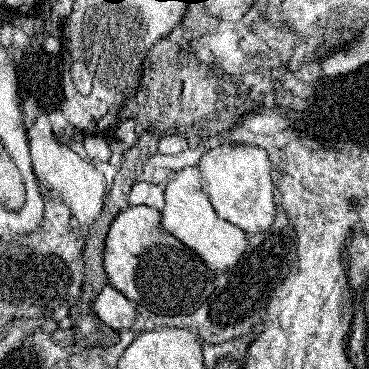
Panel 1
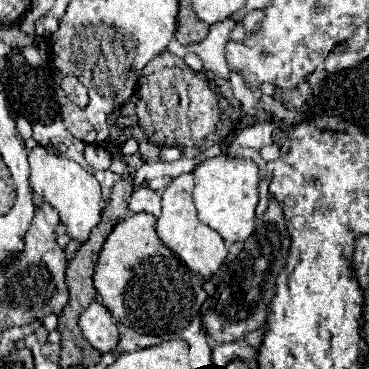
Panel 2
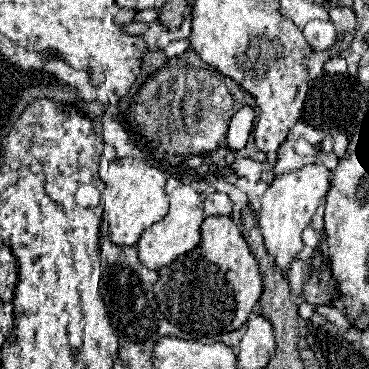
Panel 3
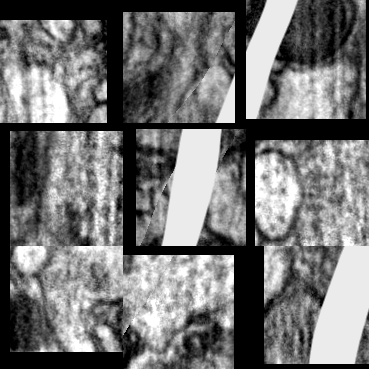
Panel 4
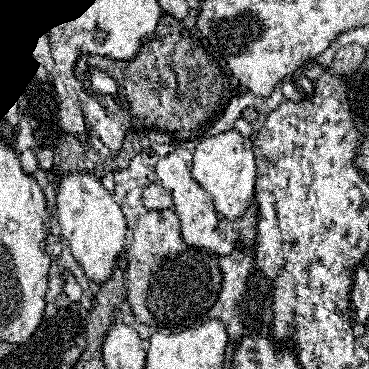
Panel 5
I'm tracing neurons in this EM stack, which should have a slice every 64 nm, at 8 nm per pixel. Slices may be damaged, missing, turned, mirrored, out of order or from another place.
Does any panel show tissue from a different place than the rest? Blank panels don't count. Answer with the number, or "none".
none

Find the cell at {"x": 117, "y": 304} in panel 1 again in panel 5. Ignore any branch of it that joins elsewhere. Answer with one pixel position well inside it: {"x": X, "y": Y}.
{"x": 125, "y": 356}

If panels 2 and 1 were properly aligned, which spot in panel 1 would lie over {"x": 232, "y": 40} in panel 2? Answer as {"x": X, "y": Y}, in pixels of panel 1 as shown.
{"x": 246, "y": 25}

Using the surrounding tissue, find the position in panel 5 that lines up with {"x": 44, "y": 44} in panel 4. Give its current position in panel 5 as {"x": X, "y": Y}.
{"x": 95, "y": 152}

